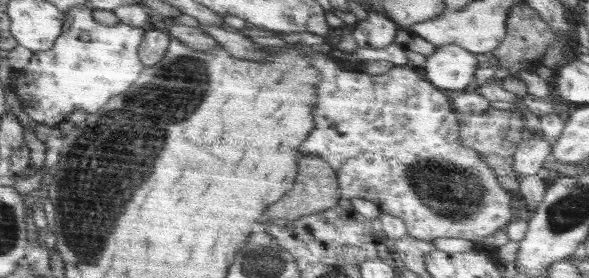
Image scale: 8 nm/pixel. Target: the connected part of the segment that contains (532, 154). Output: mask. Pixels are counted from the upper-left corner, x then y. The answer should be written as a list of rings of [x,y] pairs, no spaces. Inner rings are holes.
[[[543,137],[522,139],[515,151],[512,169],[516,175],[533,176],[541,170],[543,161],[551,152],[551,147],[548,147],[548,141],[545,137],[544,139]]]

